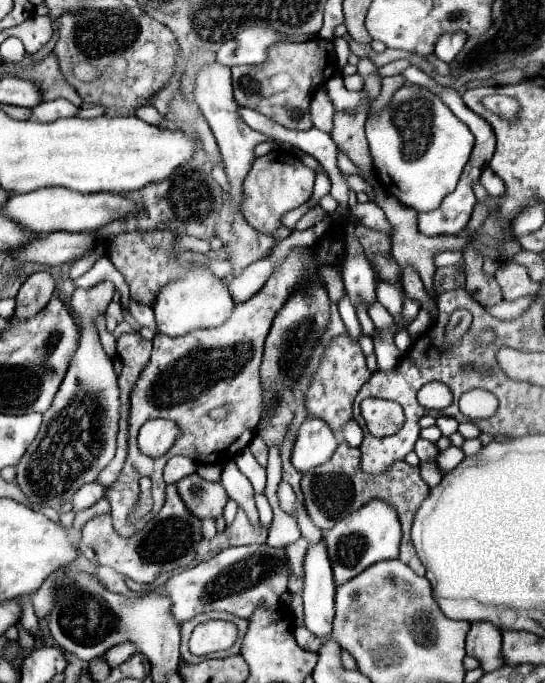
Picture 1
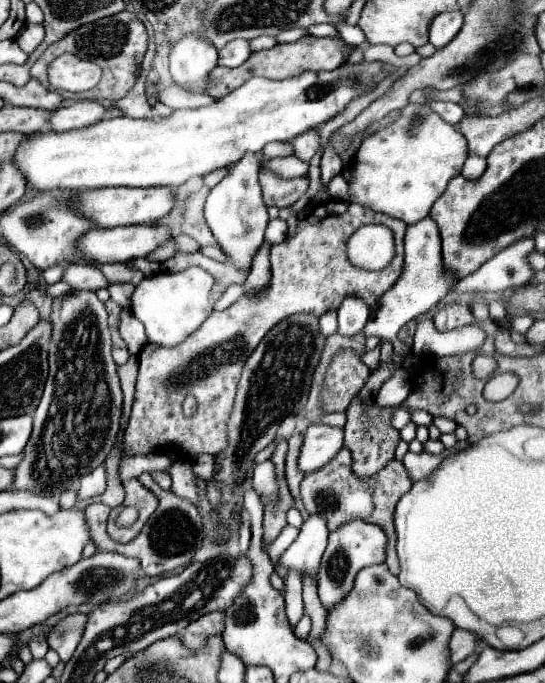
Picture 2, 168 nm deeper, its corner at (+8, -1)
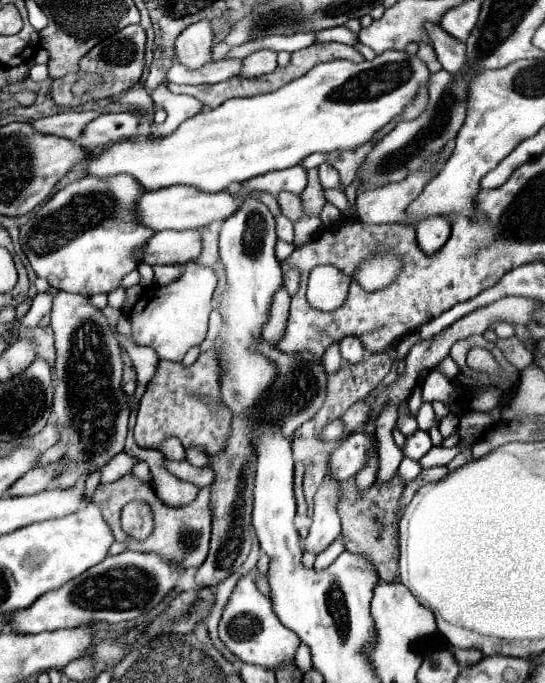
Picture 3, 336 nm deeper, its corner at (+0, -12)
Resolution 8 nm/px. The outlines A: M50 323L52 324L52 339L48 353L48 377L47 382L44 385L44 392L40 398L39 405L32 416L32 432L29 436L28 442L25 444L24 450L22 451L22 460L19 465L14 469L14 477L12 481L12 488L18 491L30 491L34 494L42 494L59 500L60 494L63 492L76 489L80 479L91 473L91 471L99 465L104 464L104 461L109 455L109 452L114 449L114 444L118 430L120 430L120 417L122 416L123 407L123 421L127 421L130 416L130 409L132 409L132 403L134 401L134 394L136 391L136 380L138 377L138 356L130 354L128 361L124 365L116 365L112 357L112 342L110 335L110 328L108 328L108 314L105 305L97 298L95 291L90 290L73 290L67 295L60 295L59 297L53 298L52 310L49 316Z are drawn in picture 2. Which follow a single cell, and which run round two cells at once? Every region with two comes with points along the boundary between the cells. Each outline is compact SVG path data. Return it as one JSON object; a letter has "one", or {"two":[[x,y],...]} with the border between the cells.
{"A":{"two":[[116,365],[115,370],[123,395],[122,406]]}}

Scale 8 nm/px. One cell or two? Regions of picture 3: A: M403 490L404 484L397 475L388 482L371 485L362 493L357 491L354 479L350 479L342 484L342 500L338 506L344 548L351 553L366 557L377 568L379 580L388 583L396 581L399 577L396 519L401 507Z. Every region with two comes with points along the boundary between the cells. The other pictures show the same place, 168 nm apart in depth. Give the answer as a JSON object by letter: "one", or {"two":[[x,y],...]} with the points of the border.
{"A":"one"}

